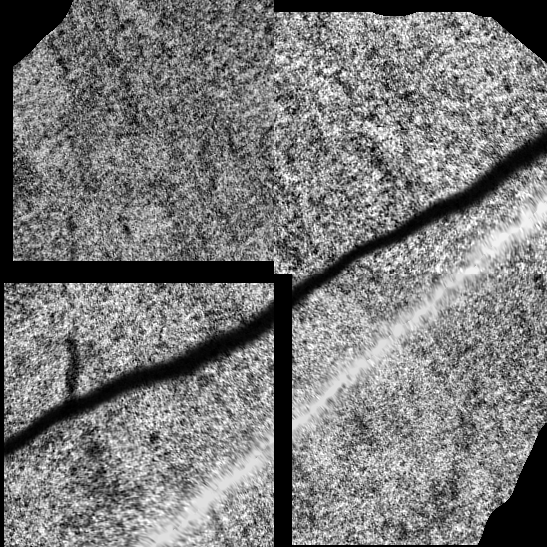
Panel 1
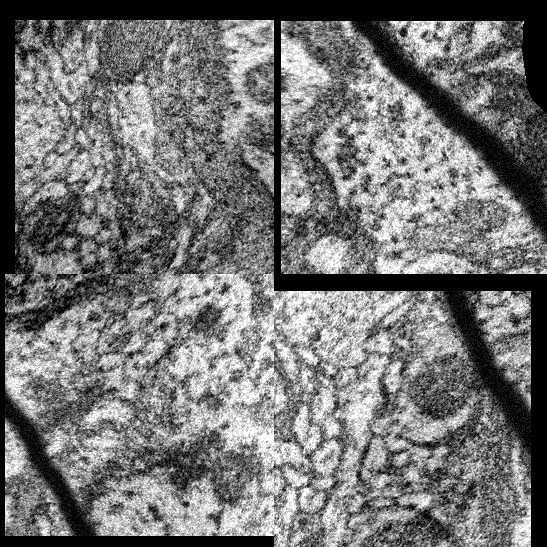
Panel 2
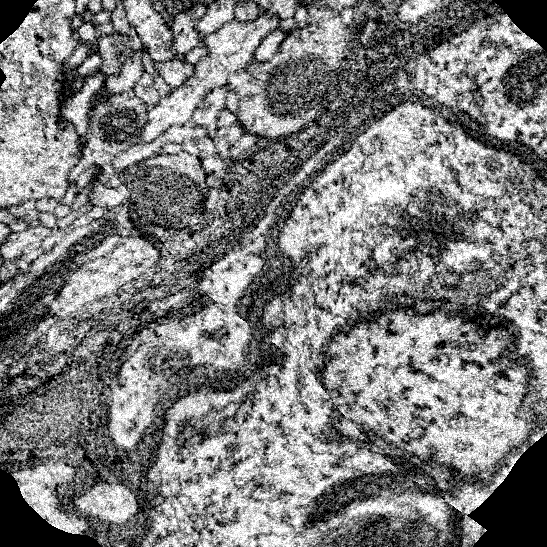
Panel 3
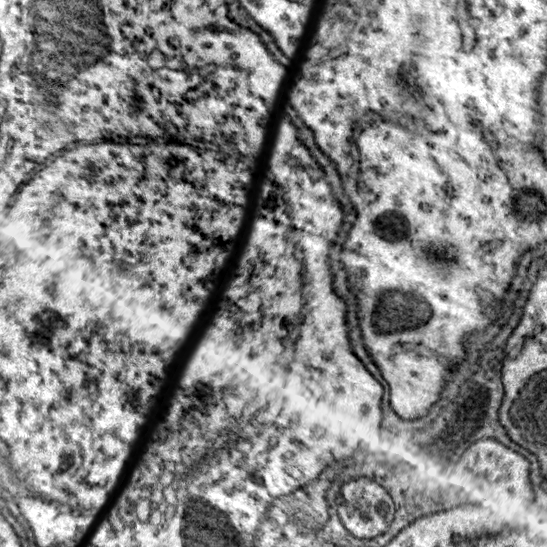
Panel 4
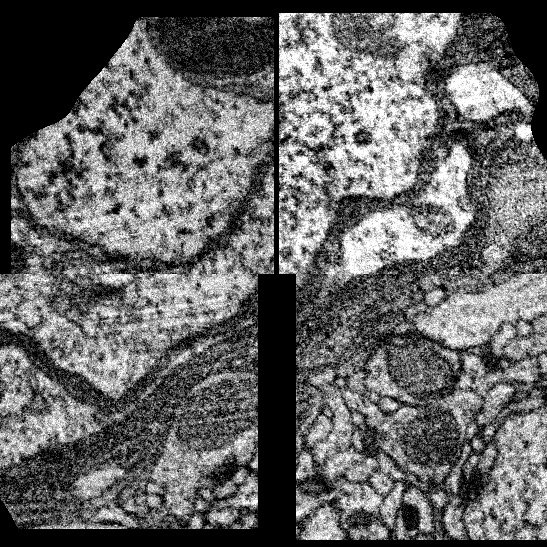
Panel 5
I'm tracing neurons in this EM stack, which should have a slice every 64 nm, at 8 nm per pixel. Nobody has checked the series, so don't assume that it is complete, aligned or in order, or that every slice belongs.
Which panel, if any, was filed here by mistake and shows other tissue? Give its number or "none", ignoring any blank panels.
4

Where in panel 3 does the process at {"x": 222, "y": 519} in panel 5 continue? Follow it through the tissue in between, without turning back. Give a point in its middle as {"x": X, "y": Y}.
{"x": 246, "y": 11}

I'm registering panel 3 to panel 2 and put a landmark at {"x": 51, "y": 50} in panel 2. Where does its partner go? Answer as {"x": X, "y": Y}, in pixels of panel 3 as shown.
{"x": 84, "y": 131}

